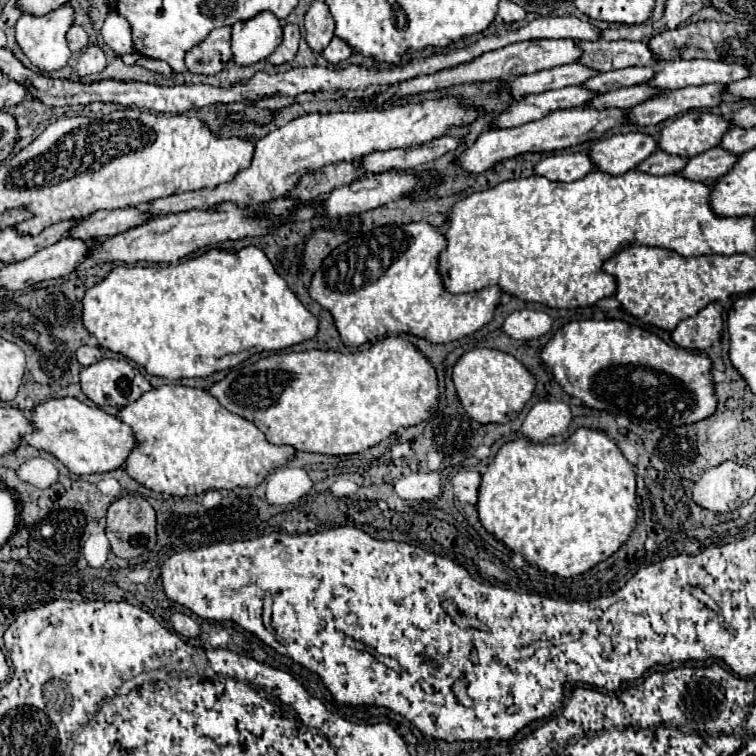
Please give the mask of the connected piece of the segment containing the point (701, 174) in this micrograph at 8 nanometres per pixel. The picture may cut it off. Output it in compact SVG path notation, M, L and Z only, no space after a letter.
M713 147L711 151L705 151L703 155L695 155L689 159L687 167L681 171L683 177L703 183L715 183L721 179L739 159L739 155L725 151L723 147Z

